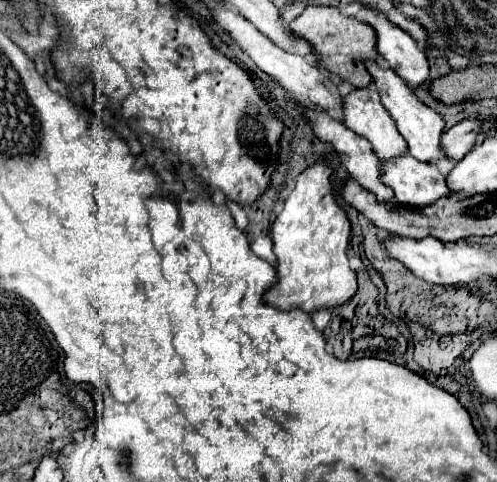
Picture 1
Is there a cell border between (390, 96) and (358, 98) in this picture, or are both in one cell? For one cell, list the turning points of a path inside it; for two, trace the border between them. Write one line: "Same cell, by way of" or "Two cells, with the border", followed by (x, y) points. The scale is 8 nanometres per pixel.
Two cells, with the border (372, 82), (377, 88), (381, 105), (385, 106), (386, 112), (393, 118), (399, 133), (405, 139), (408, 154)

